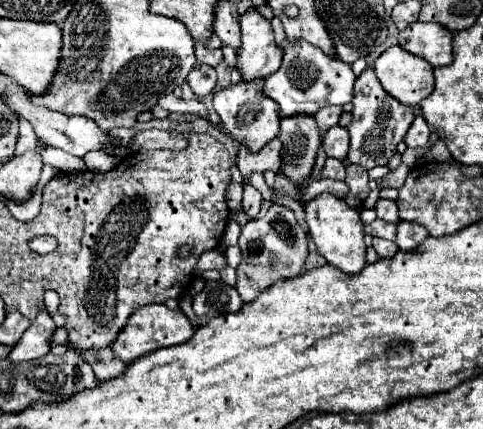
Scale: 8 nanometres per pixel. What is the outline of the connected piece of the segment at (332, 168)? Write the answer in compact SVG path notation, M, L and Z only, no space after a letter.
M327 159L325 167L321 171L321 177L331 177L331 179L345 179L345 163L339 159Z

